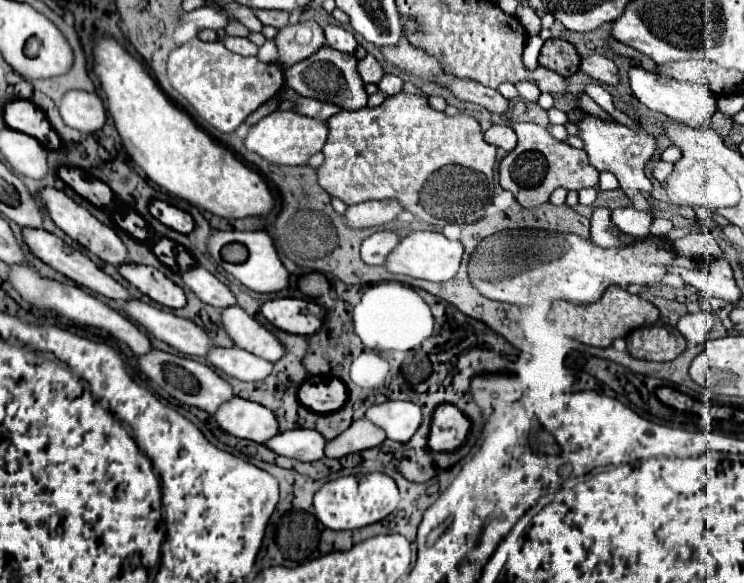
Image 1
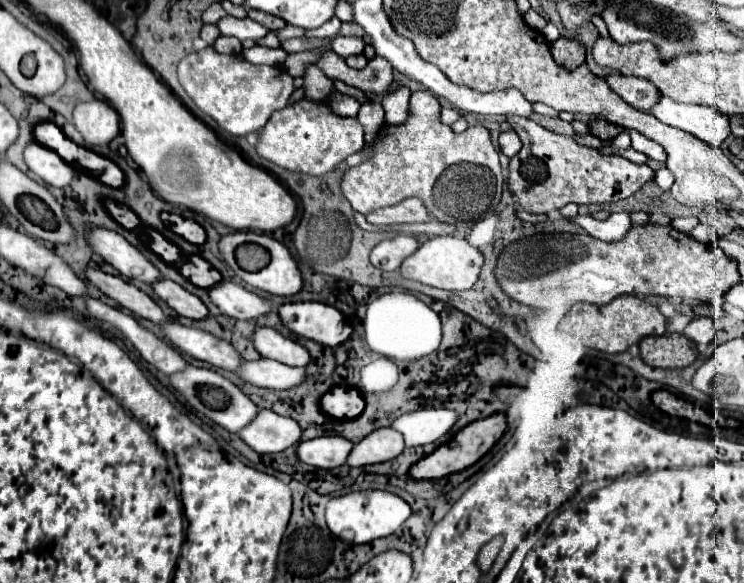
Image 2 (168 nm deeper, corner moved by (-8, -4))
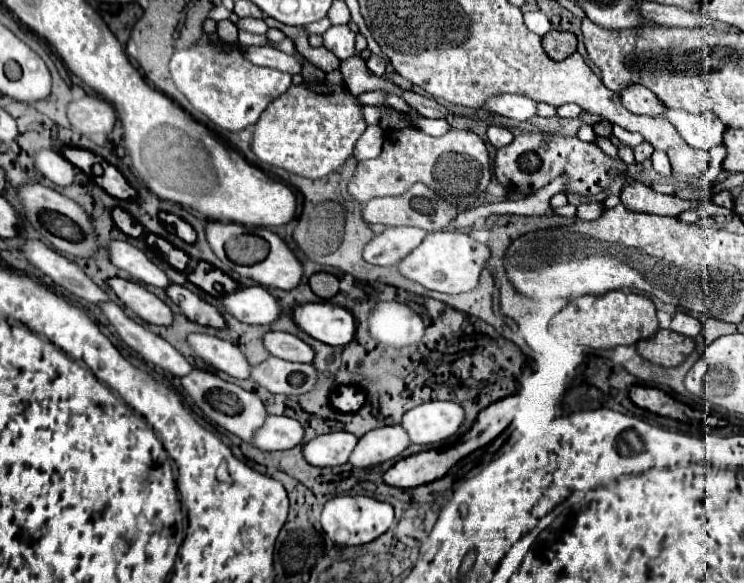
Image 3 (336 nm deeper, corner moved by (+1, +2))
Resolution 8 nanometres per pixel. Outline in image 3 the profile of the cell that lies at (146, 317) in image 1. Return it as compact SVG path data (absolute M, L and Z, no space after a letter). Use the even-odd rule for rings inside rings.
M191 333L187 337L189 347L193 349L195 357L203 359L207 365L215 367L217 371L225 371L231 377L247 379L251 365L247 363L245 355L233 347L229 341L223 341L215 335L205 333Z

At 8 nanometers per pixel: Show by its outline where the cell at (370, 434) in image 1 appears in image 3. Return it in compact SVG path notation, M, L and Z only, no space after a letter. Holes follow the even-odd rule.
M385 425L379 429L371 429L357 441L357 447L349 457L349 463L353 467L379 465L387 459L401 455L409 443L411 441L405 429L401 429L401 425Z

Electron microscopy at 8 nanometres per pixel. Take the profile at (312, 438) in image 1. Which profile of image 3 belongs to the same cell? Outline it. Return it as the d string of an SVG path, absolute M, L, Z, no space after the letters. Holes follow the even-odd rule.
M335 431L327 435L317 435L305 443L303 457L315 467L335 467L343 465L349 459L349 453L357 445L357 437L347 431Z

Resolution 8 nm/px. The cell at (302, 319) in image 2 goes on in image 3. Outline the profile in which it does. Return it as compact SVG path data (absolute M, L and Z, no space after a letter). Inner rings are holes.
M333 303L295 305L291 309L291 319L301 331L333 347L347 345L355 335L355 319L351 311Z

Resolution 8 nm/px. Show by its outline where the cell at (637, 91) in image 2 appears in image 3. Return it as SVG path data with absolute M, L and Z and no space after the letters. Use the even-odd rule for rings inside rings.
M629 83L619 91L619 99L621 103L637 113L637 115L651 115L651 117L659 117L665 111L665 105L661 105L661 101L657 99L657 95L647 89L645 85L639 83Z

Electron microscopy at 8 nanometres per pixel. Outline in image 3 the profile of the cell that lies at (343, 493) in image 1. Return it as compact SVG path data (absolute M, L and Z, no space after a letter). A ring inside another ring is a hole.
M337 495L325 503L321 513L321 525L335 545L363 545L377 539L393 525L393 505L367 495Z

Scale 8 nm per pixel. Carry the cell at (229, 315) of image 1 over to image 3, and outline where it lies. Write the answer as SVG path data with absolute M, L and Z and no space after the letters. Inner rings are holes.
M267 331L263 335L265 349L279 359L285 361L299 361L299 363L311 363L313 361L313 349L301 341L299 337L291 333L279 333L279 331Z

